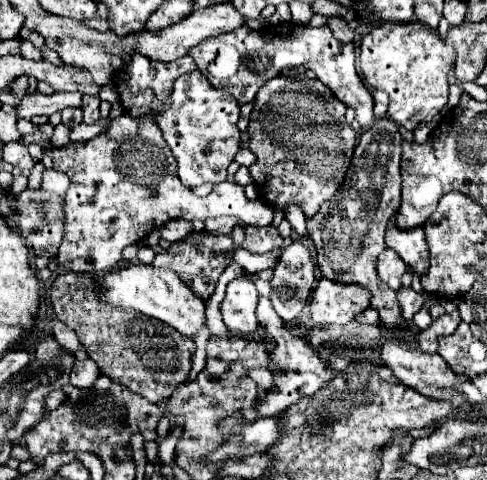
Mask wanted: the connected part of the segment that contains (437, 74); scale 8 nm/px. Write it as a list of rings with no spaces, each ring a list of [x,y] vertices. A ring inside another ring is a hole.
[[[385,22],[363,36],[359,46],[359,66],[365,82],[375,90],[385,90],[391,98],[389,118],[407,130],[431,122],[447,104],[447,72],[455,62],[455,52],[445,46],[439,34],[421,22]]]

